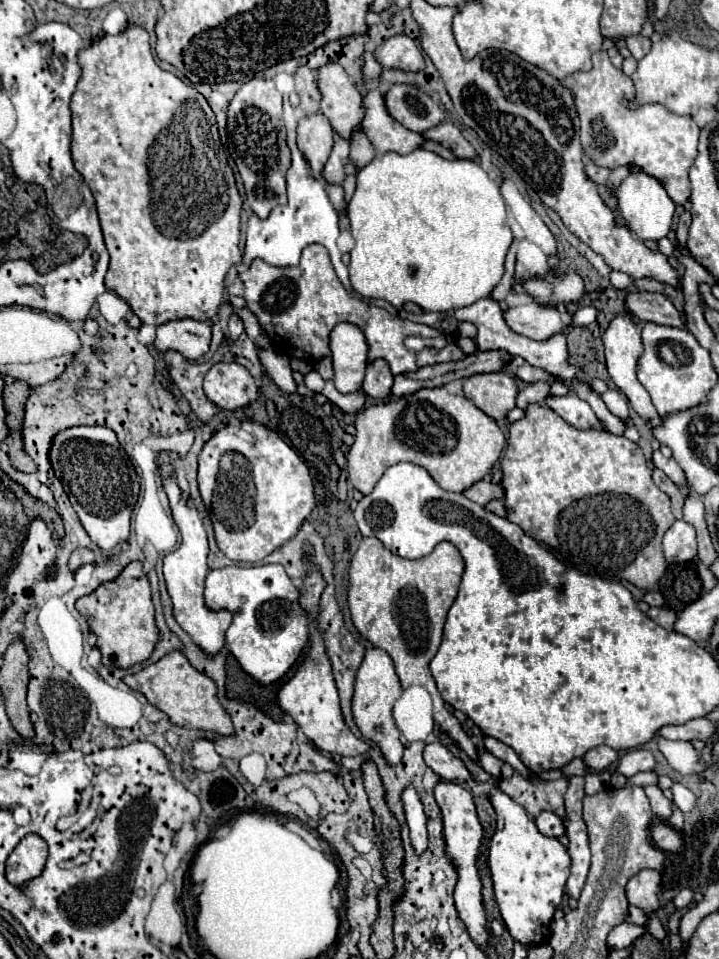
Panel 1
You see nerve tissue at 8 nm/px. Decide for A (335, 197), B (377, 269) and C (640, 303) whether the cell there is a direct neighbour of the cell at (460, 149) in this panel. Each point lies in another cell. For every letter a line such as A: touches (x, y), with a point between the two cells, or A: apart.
A: apart
B: touches (466, 158)
C: apart

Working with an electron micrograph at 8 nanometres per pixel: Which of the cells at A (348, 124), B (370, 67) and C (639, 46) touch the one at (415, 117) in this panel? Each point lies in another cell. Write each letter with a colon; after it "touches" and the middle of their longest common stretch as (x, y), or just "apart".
A: apart
B: touches (395, 118)
C: apart

